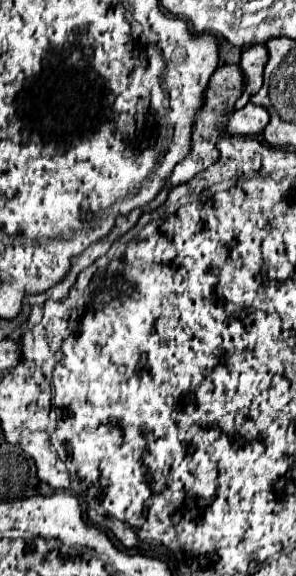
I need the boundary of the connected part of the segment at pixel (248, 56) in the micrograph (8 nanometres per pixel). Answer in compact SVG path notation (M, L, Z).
M265 45L249 47L247 51L243 51L239 65L245 73L247 89L241 95L241 99L235 103L235 109L241 109L245 103L249 103L249 99L255 95L255 91L259 91L259 87L263 83L263 71L267 65L267 47Z

